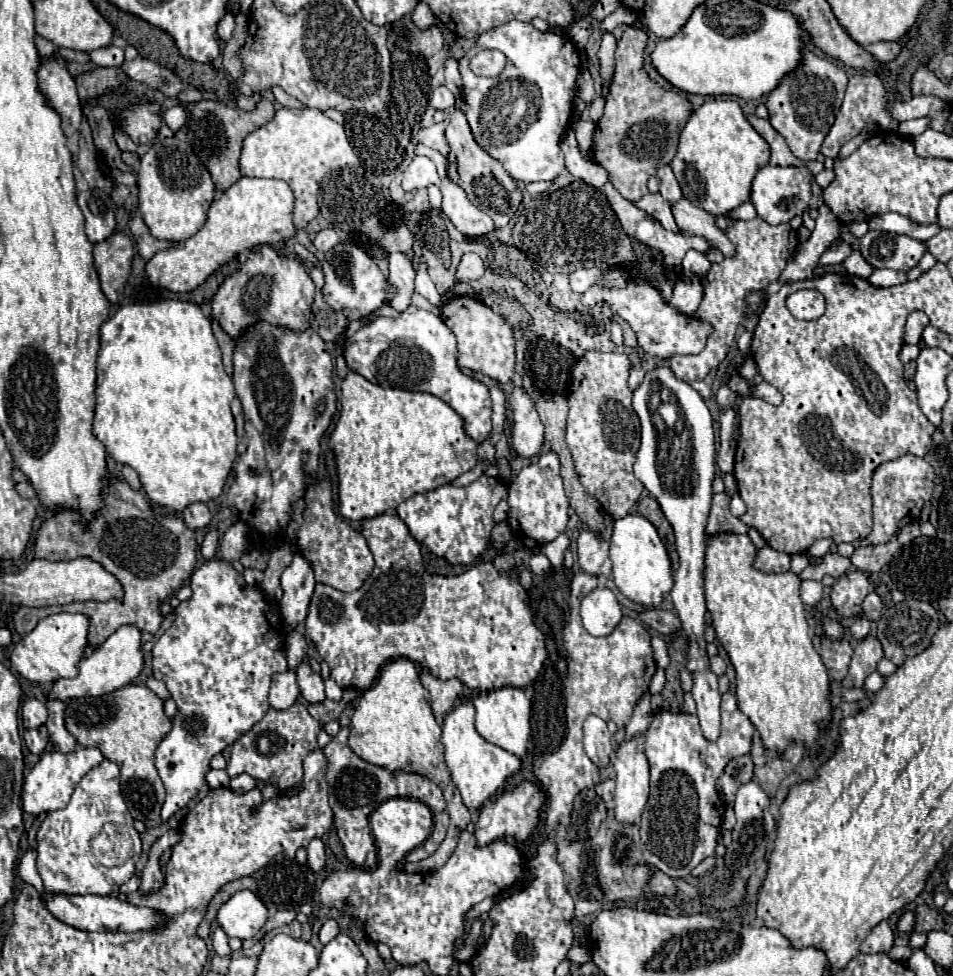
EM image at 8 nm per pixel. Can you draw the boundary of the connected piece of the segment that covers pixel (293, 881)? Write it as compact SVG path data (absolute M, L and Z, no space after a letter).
M294 859L292 861L284 861L284 863L278 863L278 865L266 865L262 867L258 873L250 875L250 877L242 877L238 881L232 881L232 883L226 883L218 893L216 897L212 899L212 903L208 905L208 911L206 911L206 917L202 919L202 923L198 925L196 929L196 935L206 939L210 935L210 927L216 919L216 913L218 909L236 893L236 891L242 891L242 889L248 889L252 893L256 893L264 905L270 909L270 911L280 911L280 909L298 909L302 903L310 903L312 901L312 895L316 891L316 877L314 877L314 871L308 867L308 865L298 865Z

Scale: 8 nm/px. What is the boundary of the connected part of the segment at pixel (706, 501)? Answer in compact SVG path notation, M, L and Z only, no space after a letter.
M660 365L652 371L646 373L642 385L634 391L634 411L640 417L642 423L642 445L636 455L634 463L634 475L642 481L642 485L656 497L660 503L666 519L670 521L674 533L676 533L676 549L680 555L680 567L674 573L674 587L672 587L672 601L676 605L682 631L688 637L688 651L686 651L686 669L692 675L694 687L692 695L698 707L698 719L704 731L704 737L710 741L716 741L720 735L720 691L718 691L718 677L710 671L708 663L708 653L706 653L706 641L704 641L704 613L706 613L706 603L704 603L704 551L706 551L706 521L708 521L708 511L710 511L710 501L712 501L712 481L716 477L716 445L714 445L714 427L712 427L712 417L710 411L704 403L704 399L684 381L676 379L674 373L666 367Z

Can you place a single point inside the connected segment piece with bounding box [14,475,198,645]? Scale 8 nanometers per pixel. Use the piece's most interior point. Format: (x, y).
(153, 554)

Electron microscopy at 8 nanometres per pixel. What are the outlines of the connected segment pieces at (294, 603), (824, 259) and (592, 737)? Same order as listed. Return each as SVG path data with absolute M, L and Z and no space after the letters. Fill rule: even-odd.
M296 553L290 567L282 573L282 601L280 601L280 617L286 621L286 627L294 629L308 615L310 597L314 593L314 571L310 563Z
M834 241L834 243L830 245L830 249L828 249L826 253L822 253L822 257L818 259L818 263L820 263L820 265L836 265L836 263L844 261L844 259L850 255L850 251L852 251L850 245L844 245L844 243Z
M590 715L584 721L584 751L598 765L606 767L612 753L612 733L604 719Z

